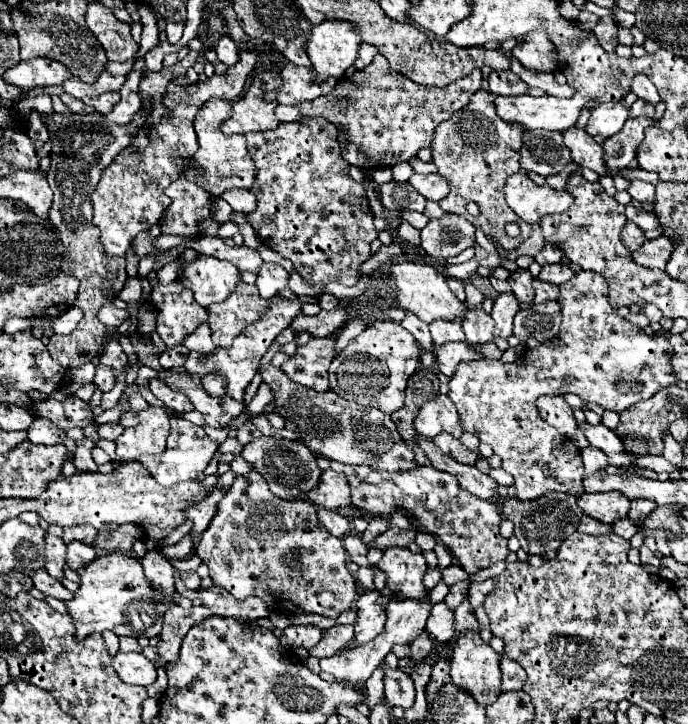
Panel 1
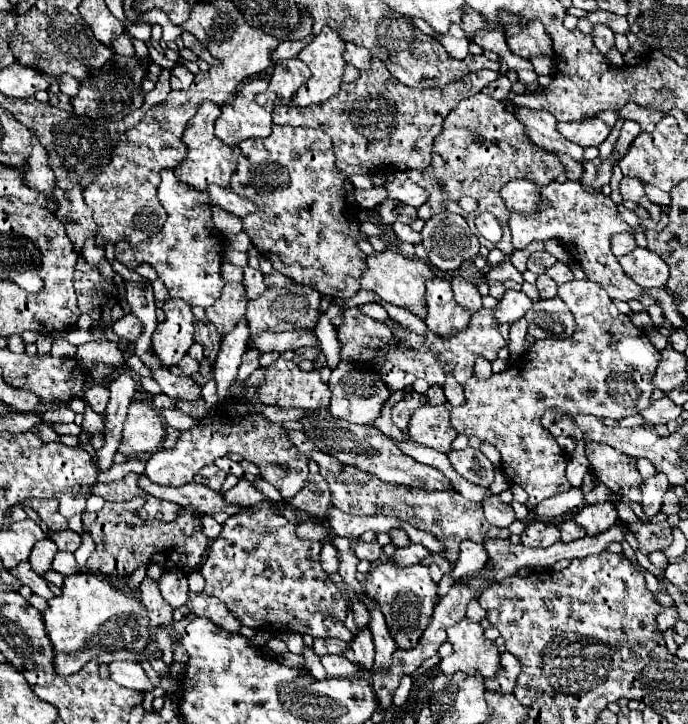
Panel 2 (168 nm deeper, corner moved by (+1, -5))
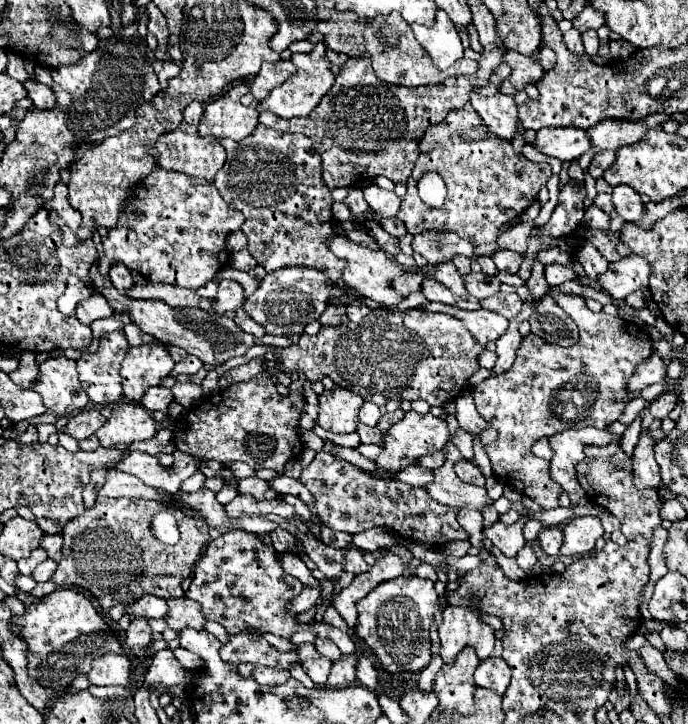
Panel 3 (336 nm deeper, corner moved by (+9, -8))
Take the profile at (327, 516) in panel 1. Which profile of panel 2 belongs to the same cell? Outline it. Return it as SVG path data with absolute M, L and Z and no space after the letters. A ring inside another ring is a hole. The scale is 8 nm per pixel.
M299 524L297 526L297 536L303 540L327 540L329 530L323 524Z

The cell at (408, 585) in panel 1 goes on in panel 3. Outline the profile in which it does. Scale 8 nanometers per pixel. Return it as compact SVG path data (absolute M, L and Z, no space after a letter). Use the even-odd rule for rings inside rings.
M417 575L383 581L367 597L357 601L359 617L355 633L377 653L379 663L387 673L421 671L431 661L429 627L437 609L439 597L433 589L433 581Z

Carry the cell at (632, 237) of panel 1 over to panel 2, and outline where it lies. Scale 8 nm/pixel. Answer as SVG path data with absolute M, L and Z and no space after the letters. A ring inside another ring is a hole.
M615 234L615 236L611 238L611 250L613 250L613 254L615 254L617 258L629 254L631 250L635 250L633 234Z

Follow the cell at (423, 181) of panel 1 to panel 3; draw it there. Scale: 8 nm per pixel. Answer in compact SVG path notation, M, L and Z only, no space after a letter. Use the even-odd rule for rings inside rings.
M369 185L363 193L371 209L375 213L381 213L383 217L395 217L401 209L401 199L395 195L395 191L385 191L377 185Z

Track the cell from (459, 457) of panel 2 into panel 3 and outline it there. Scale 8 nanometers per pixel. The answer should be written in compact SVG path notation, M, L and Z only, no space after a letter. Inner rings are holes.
M461 459L455 463L455 473L461 481L465 483L471 483L471 485L485 485L485 477L483 473L479 471L479 467L473 463L473 461L467 461L467 459Z

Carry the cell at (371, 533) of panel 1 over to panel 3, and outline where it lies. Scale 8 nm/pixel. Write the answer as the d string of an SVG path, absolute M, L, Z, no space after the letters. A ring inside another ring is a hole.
M349 547L345 551L345 571L351 571L355 575L369 571L369 565L363 559L363 551L357 547Z

